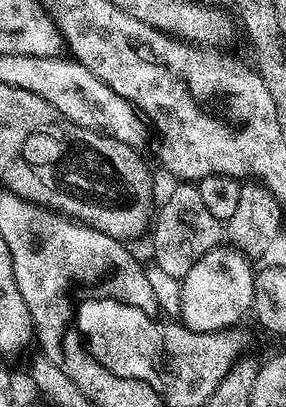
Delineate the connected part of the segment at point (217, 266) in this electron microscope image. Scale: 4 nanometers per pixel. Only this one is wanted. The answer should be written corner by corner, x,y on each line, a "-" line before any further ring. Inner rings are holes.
224,244
206,252
206,256
202,256
202,260
186,272
180,283
179,321
196,334
210,334
214,330
235,327
239,323
236,321
253,309
256,275
251,265
253,263
239,250

